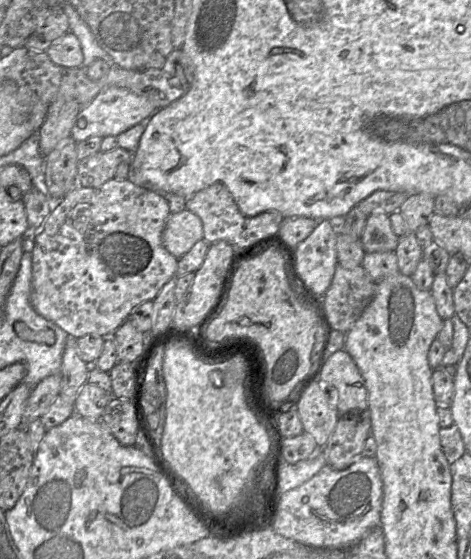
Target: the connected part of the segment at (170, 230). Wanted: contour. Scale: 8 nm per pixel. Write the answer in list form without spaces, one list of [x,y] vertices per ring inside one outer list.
[[[188,209],[170,213],[162,231],[162,244],[176,259],[186,254],[203,238],[201,219]]]

